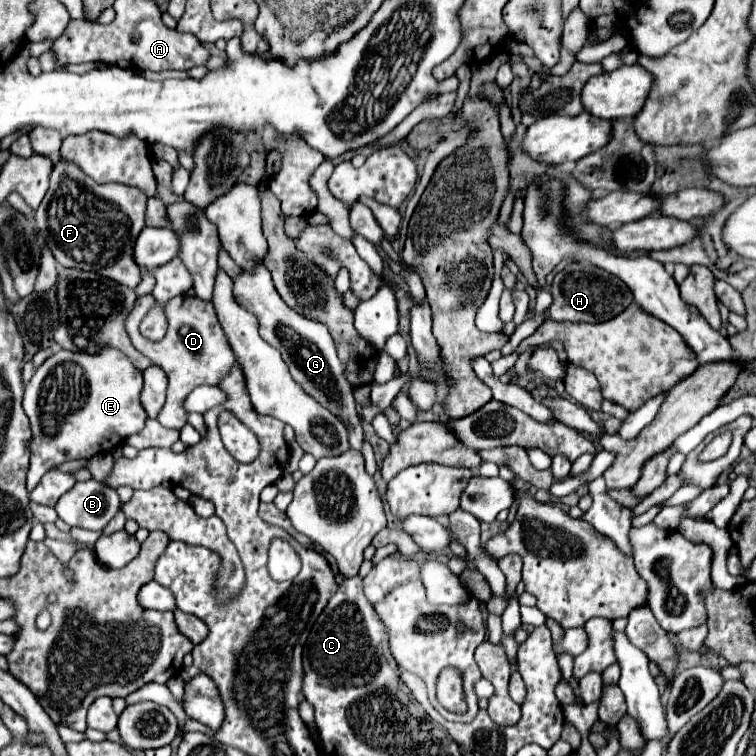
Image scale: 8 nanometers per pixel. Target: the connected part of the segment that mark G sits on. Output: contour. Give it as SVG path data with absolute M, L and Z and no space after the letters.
M256 262L252 270L242 270L238 276L232 278L234 282L234 298L236 302L252 312L260 322L260 336L272 344L284 358L284 362L290 368L290 374L294 380L312 396L316 398L324 408L328 408L334 416L340 420L350 422L350 446L354 450L362 450L362 426L360 416L356 412L356 402L352 396L352 386L344 378L344 364L336 356L336 348L332 342L332 336L328 334L328 328L320 322L312 322L300 314L296 314L292 308L284 304L280 294L276 292L270 272L262 262Z

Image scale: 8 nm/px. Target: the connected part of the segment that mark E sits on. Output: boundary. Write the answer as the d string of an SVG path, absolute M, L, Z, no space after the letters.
M102 348L98 354L78 354L60 350L50 356L26 384L24 392L24 412L30 418L32 426L32 442L30 442L30 468L26 474L28 492L40 482L40 478L66 460L82 460L94 454L110 454L114 452L128 436L140 432L144 428L146 412L140 404L142 390L142 372L132 366L132 362L114 348Z

